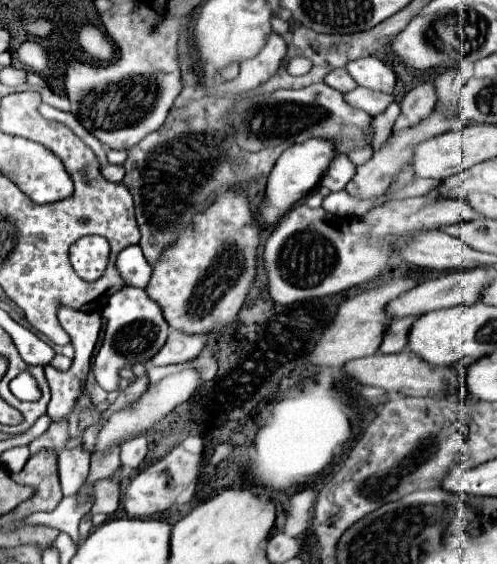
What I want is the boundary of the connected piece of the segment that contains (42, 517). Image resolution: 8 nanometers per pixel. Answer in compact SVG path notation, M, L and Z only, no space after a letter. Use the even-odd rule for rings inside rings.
M65 497L57 509L49 512L36 512L25 519L25 524L29 525L45 525L49 527L57 527L59 530L69 530L73 533L73 541L79 544L79 523L83 515L89 513L89 503L83 507L77 507L75 497Z

